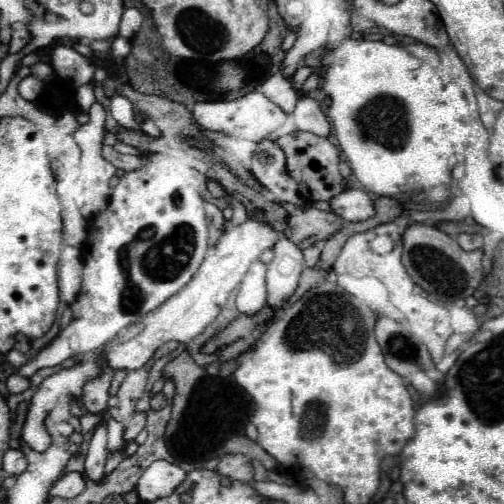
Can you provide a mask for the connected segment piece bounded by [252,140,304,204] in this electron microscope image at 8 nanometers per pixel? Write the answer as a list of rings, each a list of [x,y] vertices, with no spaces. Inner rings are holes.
[[[262,140],[258,144],[258,150],[252,156],[252,174],[278,202],[304,202],[298,194],[298,184],[294,184],[286,172],[286,156],[282,148],[272,140]]]

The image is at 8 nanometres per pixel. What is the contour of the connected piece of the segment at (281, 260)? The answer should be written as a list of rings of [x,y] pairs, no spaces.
[[[284,234],[274,244],[274,260],[268,264],[268,304],[274,310],[284,308],[288,298],[298,286],[298,278],[304,270],[302,250]]]

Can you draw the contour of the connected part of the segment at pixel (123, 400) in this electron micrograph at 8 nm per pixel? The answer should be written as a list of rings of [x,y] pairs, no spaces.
[[[140,368],[140,370],[130,370],[128,376],[124,378],[124,382],[120,384],[118,410],[120,410],[120,416],[124,420],[134,414],[134,410],[136,410],[134,402],[140,400],[140,396],[144,394],[146,380],[148,380],[148,368]]]

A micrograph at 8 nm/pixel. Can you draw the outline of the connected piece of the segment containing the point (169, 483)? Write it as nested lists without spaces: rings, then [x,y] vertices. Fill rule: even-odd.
[[[166,460],[152,462],[140,478],[140,500],[154,502],[158,498],[170,496],[184,478],[186,472],[180,466]]]

